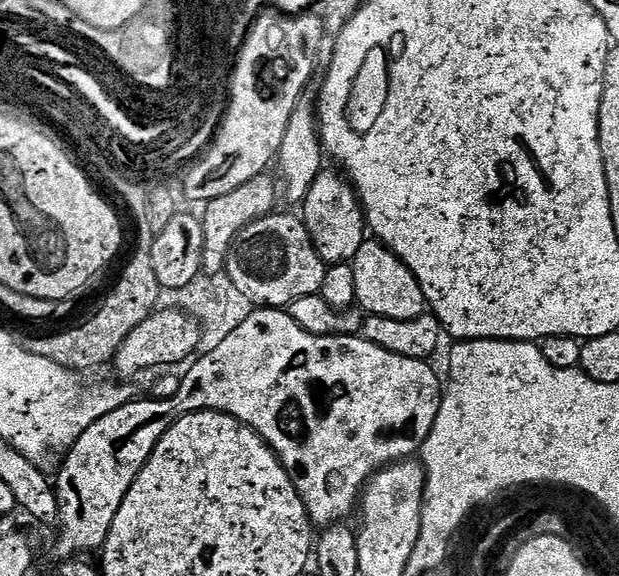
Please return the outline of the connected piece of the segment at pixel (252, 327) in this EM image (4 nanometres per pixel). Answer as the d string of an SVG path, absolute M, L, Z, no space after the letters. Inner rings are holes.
M265 307L255 308L254 313L248 316L240 327L236 327L232 335L225 339L224 343L211 353L203 353L198 357L199 361L187 371L182 377L182 382L178 385L178 390L171 397L162 397L159 401L144 401L145 399L135 399L129 401L124 406L117 408L116 411L109 412L102 416L92 427L84 431L80 439L74 441L71 449L65 454L65 461L57 470L58 479L55 478L54 488L59 505L59 526L60 541L57 543L54 551L59 556L59 560L73 560L81 555L86 555L88 551L97 552L101 550L103 543L107 539L108 531L111 530L113 519L116 512L120 509L120 504L124 501L124 496L131 489L136 475L140 475L142 468L148 463L156 443L172 428L181 417L189 413L199 413L200 411L216 411L224 415L232 415L240 423L244 423L264 443L273 451L282 461L282 466L290 472L290 478L294 481L296 491L304 503L304 507L310 516L310 524L315 527L325 527L327 525L337 525L347 520L346 516L350 512L355 512L356 502L360 494L365 490L366 482L388 465L394 465L398 461L405 461L413 458L421 450L422 444L428 439L432 427L436 423L436 415L440 411L440 403L444 392L443 382L438 382L438 373L430 366L429 360L408 359L404 355L396 355L392 351L384 351L384 347L376 347L376 343L367 341L361 335L335 335L332 337L317 337L315 333L304 331L291 319L286 309L267 309Z

